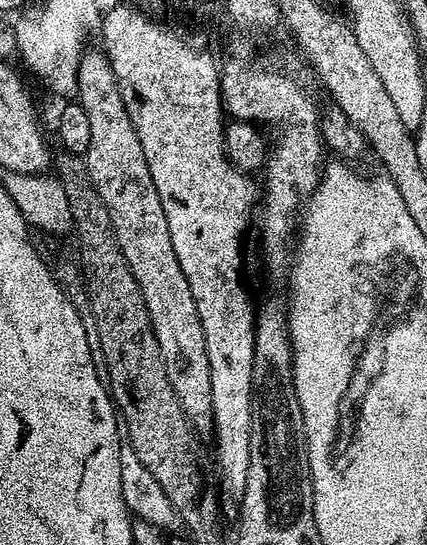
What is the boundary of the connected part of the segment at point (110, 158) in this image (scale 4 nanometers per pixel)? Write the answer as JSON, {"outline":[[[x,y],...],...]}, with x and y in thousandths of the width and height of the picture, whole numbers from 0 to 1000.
{"outline":[[[234,86],[213,88],[194,95],[185,114],[176,171],[213,229],[213,268],[194,281],[204,314],[251,378],[274,451],[335,536],[407,721],[452,785],[489,789],[499,782],[494,672],[475,628],[466,569],[457,569],[438,503],[429,503],[429,488],[419,488],[419,473],[410,473],[400,422],[391,422],[391,393],[382,371],[372,371],[372,349],[363,349],[363,334],[354,334],[335,261],[326,261],[307,209],[297,209],[297,194],[288,194],[269,128],[260,128],[260,114]]]}

